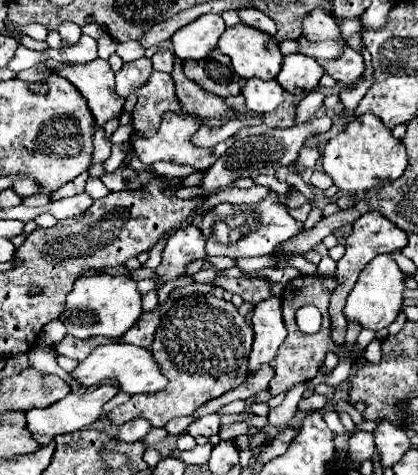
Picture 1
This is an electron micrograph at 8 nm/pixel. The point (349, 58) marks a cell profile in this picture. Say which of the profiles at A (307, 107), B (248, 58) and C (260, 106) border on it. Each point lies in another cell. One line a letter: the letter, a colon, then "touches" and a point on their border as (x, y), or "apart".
A: apart
B: apart
C: apart

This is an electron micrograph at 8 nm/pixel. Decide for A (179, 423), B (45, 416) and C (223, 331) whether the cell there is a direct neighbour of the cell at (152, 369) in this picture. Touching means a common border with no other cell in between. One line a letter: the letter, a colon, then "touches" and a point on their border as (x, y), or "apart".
A: apart
B: touches (98, 384)
C: touches (160, 371)

